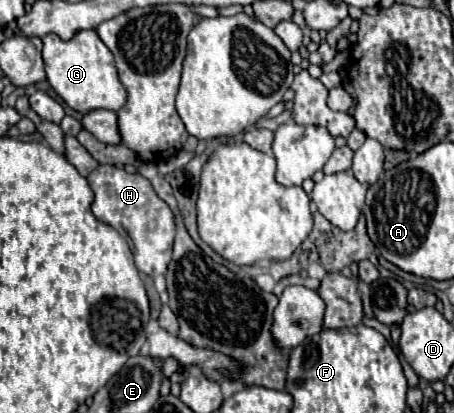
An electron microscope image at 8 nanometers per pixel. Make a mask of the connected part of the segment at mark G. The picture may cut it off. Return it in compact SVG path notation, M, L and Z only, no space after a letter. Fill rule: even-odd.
M83 30L73 40L65 42L55 34L43 38L43 60L51 88L63 98L63 102L87 114L91 110L113 110L117 112L127 102L127 90L123 88L111 50L99 40L95 30Z

